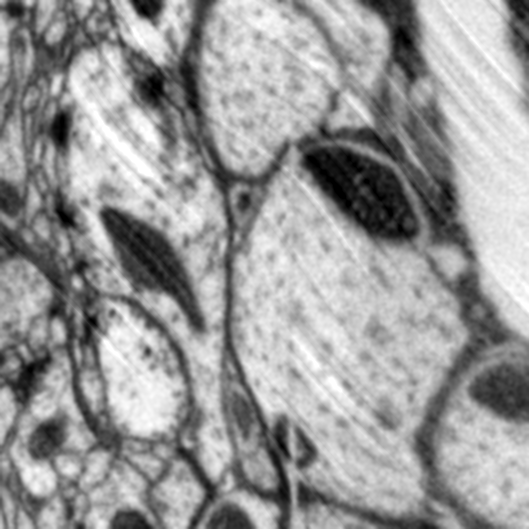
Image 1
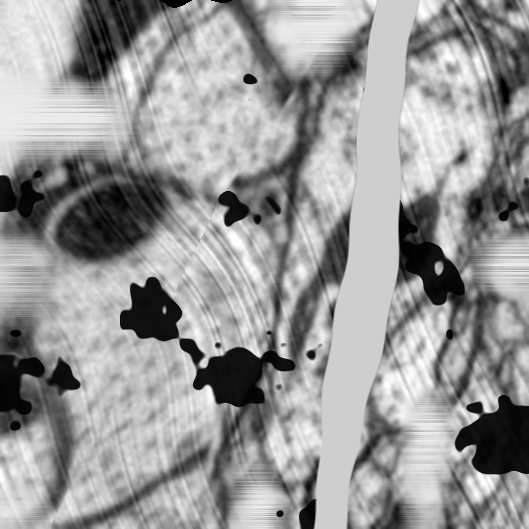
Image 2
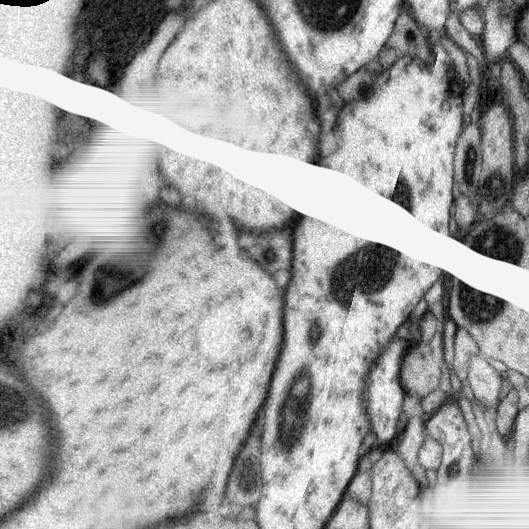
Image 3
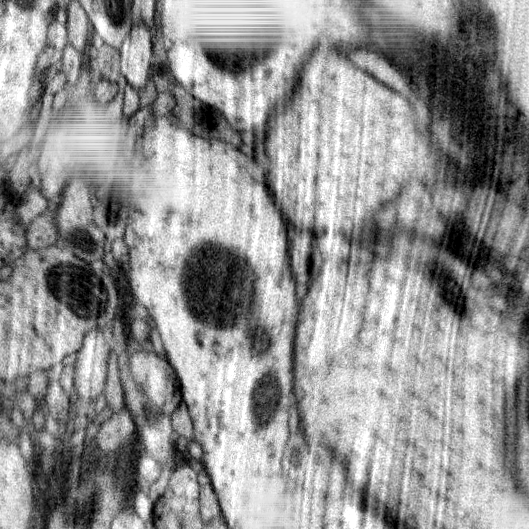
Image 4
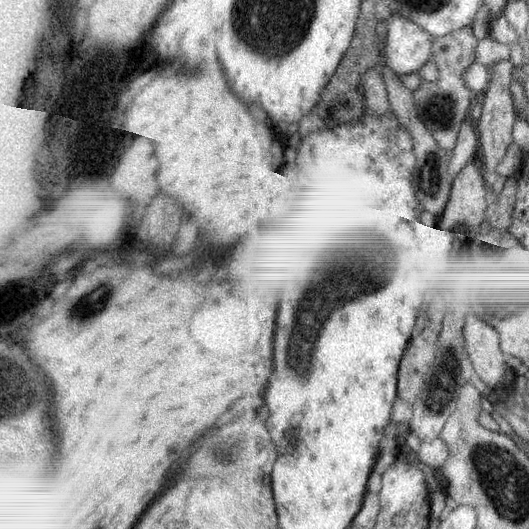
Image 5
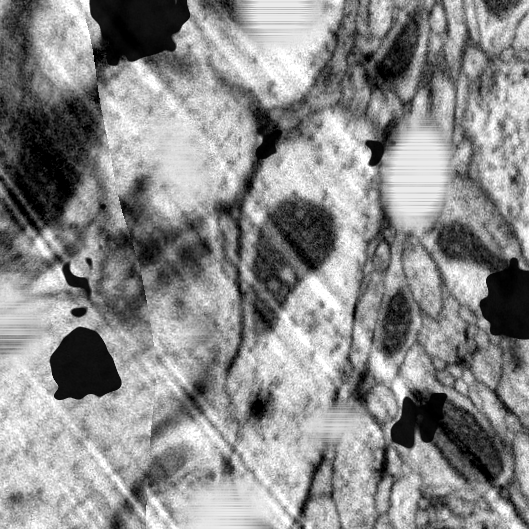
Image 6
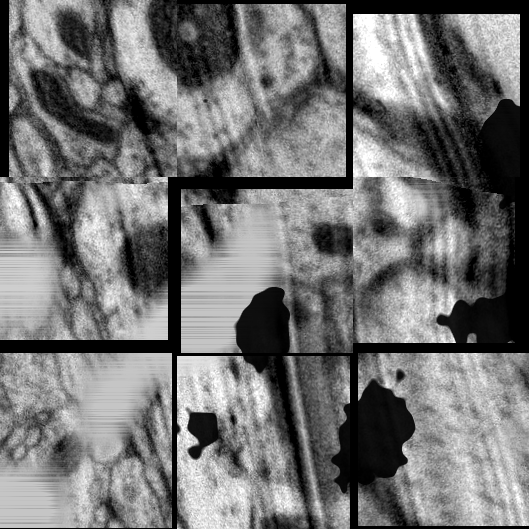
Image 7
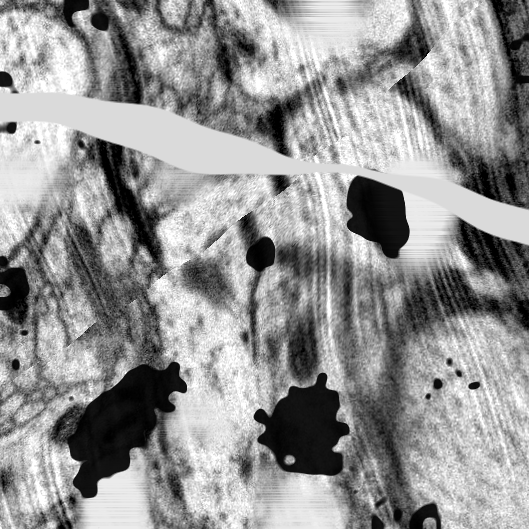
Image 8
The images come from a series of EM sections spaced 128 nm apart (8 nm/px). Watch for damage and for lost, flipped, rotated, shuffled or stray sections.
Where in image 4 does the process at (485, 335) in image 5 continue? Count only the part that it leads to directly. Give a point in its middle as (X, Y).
(91, 360)

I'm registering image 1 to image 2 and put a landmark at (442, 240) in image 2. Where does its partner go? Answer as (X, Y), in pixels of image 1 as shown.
(114, 257)

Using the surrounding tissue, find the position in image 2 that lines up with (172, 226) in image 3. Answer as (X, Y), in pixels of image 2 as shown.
(140, 210)

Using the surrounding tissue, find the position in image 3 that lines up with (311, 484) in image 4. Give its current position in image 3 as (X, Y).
(215, 512)

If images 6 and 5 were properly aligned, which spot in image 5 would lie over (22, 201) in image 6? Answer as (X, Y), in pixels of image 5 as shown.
(66, 181)

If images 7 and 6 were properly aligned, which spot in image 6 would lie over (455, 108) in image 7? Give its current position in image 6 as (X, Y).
(13, 143)

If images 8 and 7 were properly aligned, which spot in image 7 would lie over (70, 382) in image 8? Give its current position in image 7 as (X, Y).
(60, 406)

